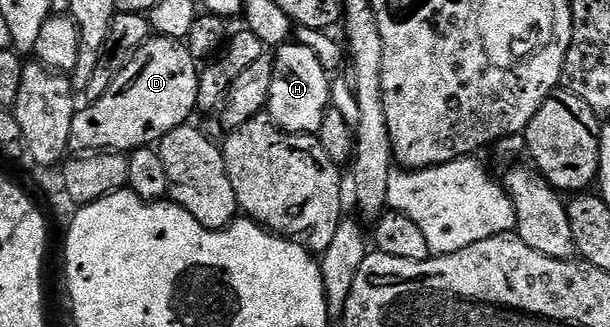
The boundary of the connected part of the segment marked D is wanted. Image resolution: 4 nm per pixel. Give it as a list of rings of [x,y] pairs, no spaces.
[[[154,34],[130,54],[130,61],[111,78],[102,97],[75,111],[70,135],[70,148],[75,153],[113,150],[129,154],[183,127],[196,112],[200,64],[183,41]]]

